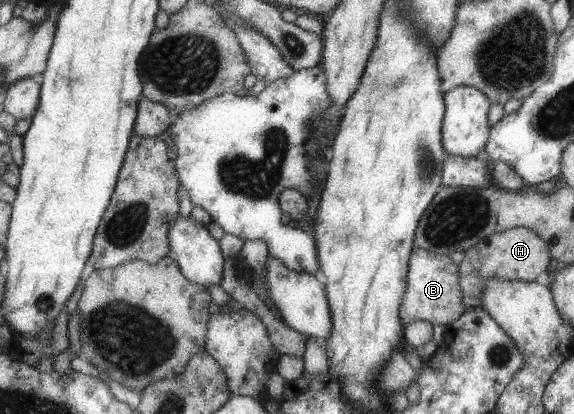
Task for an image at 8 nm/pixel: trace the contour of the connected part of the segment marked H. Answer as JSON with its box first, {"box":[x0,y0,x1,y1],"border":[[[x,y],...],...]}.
{"box":[458,227,549,307],"border":[[[513,227],[506,231],[491,234],[479,243],[470,245],[458,265],[459,282],[462,292],[462,303],[466,307],[482,306],[482,288],[486,280],[499,277],[504,281],[529,282],[549,270],[549,245],[531,229]]]}

